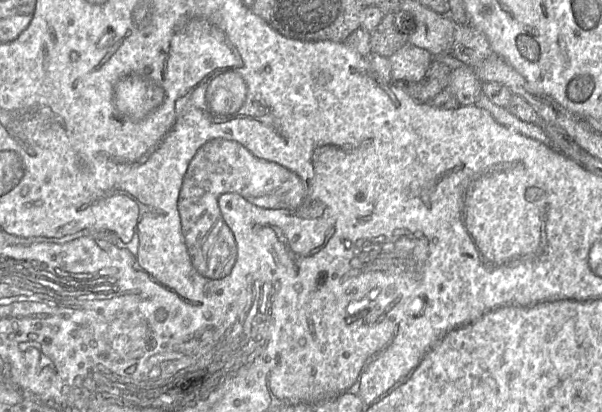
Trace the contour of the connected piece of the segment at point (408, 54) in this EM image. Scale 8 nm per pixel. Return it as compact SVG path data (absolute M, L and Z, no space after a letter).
M406 43L389 57L392 82L421 81L435 57L426 49Z

